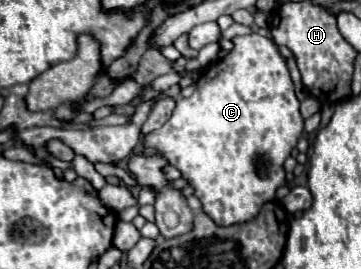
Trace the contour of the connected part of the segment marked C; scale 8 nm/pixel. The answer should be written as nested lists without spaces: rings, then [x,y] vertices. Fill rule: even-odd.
[[[245,34],[245,36],[235,36],[231,38],[231,44],[233,48],[229,50],[229,54],[225,54],[223,58],[219,58],[215,64],[211,64],[199,78],[197,82],[197,88],[193,92],[191,98],[177,98],[177,106],[171,114],[171,118],[167,120],[165,126],[161,126],[159,130],[143,136],[143,150],[149,154],[149,152],[161,152],[171,166],[179,168],[183,172],[183,178],[187,178],[191,182],[191,186],[195,188],[195,194],[197,198],[201,200],[203,204],[203,210],[221,226],[229,226],[229,224],[235,224],[235,222],[247,222],[251,220],[253,216],[257,216],[259,208],[267,202],[267,200],[275,200],[275,192],[279,186],[283,186],[285,182],[285,170],[283,170],[283,162],[285,158],[291,154],[291,150],[297,146],[297,140],[299,136],[303,134],[303,116],[299,112],[299,100],[295,96],[295,84],[291,80],[291,72],[287,68],[287,62],[285,58],[279,54],[279,46],[275,44],[275,40],[267,38],[267,36],[261,36],[261,34]]]

